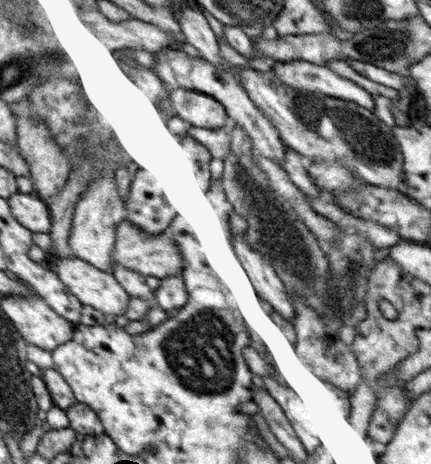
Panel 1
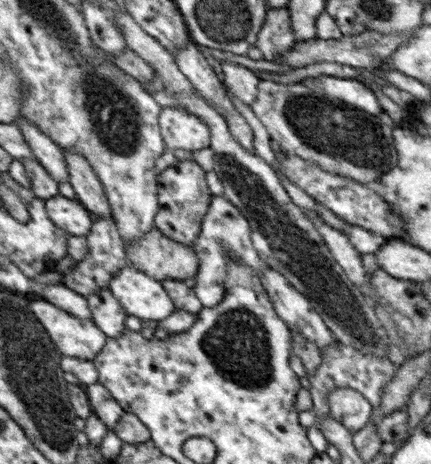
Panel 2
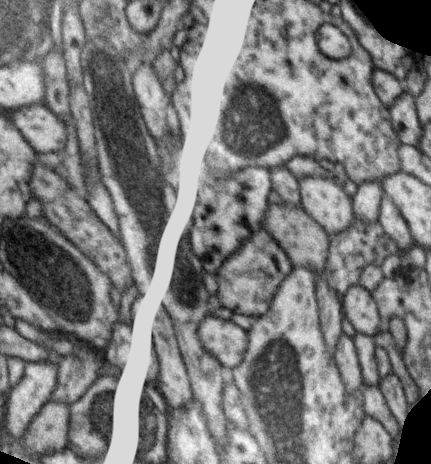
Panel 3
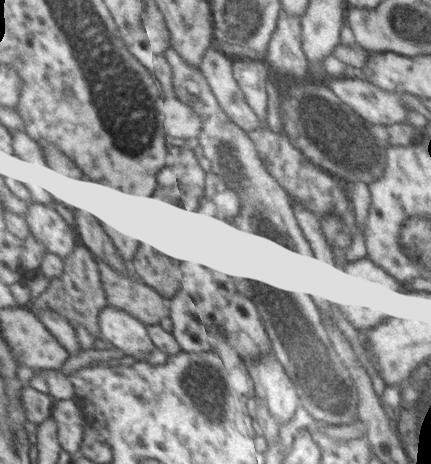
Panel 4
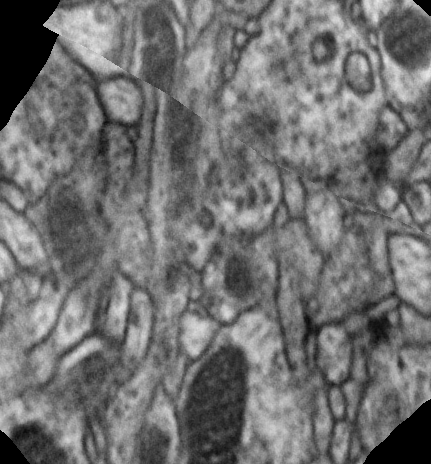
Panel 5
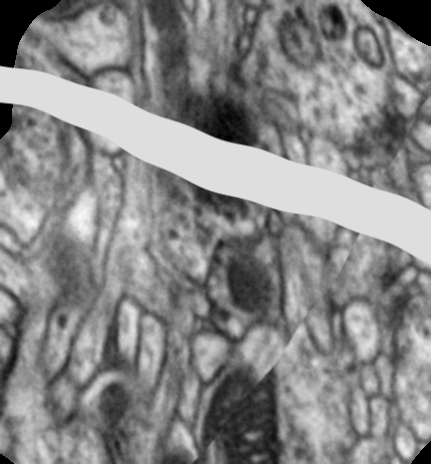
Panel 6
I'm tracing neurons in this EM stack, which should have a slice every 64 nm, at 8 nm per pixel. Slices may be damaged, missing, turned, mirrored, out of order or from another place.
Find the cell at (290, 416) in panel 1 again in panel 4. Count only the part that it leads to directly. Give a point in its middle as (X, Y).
(303, 456)

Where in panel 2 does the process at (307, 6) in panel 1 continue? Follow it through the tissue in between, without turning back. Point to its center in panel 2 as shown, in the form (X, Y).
(276, 38)

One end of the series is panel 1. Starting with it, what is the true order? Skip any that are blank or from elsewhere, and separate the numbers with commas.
1, 2, 3, 4, 5, 6

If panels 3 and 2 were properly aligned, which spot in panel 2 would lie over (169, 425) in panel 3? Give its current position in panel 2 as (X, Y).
(192, 35)

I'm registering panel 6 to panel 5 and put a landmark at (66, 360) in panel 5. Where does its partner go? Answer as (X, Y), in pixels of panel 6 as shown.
(82, 396)

